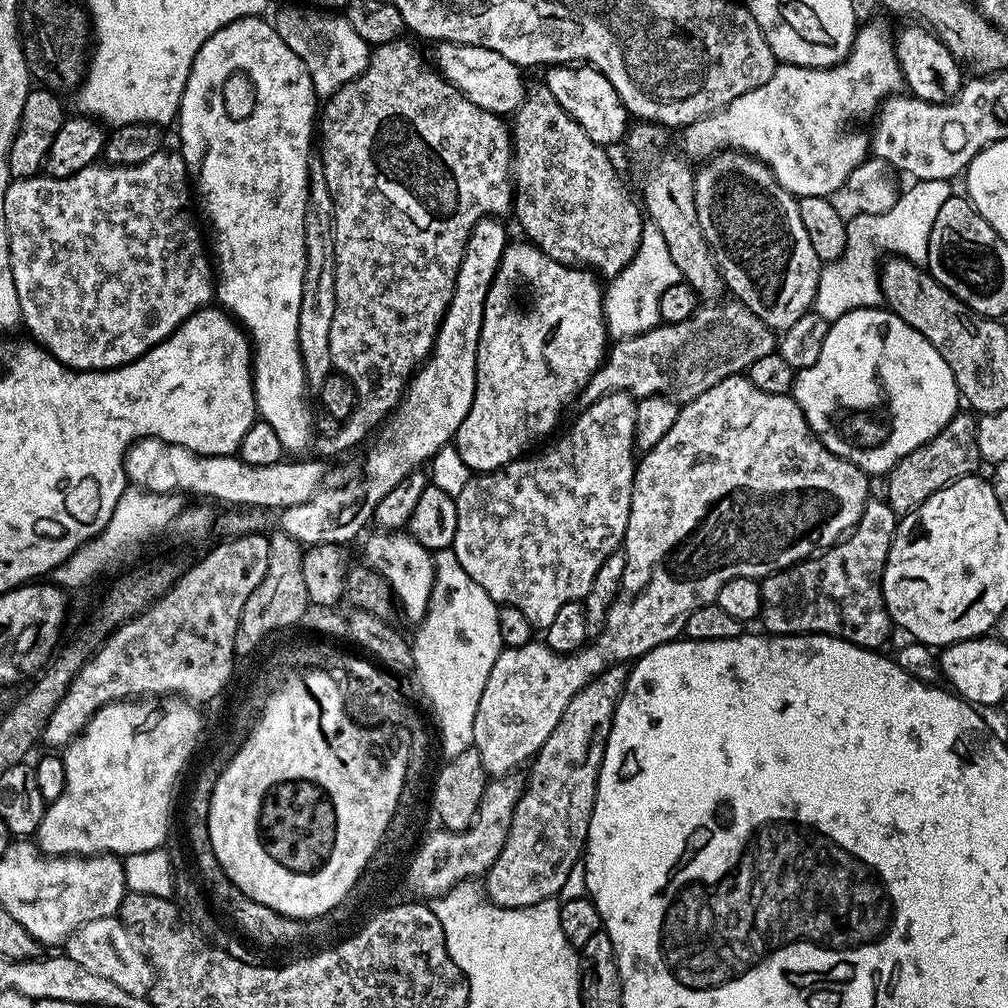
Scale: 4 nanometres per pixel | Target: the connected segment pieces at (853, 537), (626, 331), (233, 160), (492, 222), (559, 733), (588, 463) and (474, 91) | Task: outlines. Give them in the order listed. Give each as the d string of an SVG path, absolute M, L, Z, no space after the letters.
M870 498L864 504L855 528L843 537L846 546L837 542L819 553L821 558L826 560L826 580L832 578L832 586L842 584L836 582L836 576L848 576L848 637L845 641L857 644L860 648L879 649L884 646L880 644L886 643L888 635L894 632L892 617L884 604L884 591L880 589L880 580L884 576L892 539L896 537L897 523L898 514L888 505L887 499Z
M645 223L642 238L634 258L619 274L611 277L609 286L604 292L604 323L608 326L608 335L613 341L625 340L627 336L637 336L657 327L660 319L660 299L666 286L681 283L678 266L674 266L674 258L670 258L670 250L666 246L666 238L656 225Z
M263 15L244 16L241 20L230 22L225 28L216 31L202 46L202 50L198 50L180 99L178 113L180 145L178 145L178 151L184 157L184 161L188 163L188 174L194 181L195 195L198 197L199 203L200 200L204 203L204 212L208 215L209 222L212 223L213 234L216 235L214 268L218 273L218 283L214 288L215 299L218 301L219 307L223 308L229 316L235 318L250 337L253 351L252 389L256 395L256 410L259 419L274 426L274 431L282 441L285 453L300 454L303 453L300 451L311 442L312 438L314 439L314 412L308 409L307 398L309 399L309 397L306 395L304 383L302 354L298 350L298 309L302 307L302 278L306 274L304 223L308 206L308 165L314 156L312 136L314 140L314 121L318 116L318 97L302 58L298 58L298 54L294 54L294 50L290 50L290 46L286 46L286 42L282 42L282 38L276 33L275 23L268 21L267 24L264 19Z
M485 218L472 228L472 235L464 248L462 266L456 275L454 294L440 323L432 352L409 379L398 407L379 429L376 444L367 445L369 448L364 456L361 476L350 477L341 488L331 482L325 483L306 502L283 509L279 513L279 531L302 546L348 546L367 524L373 523L374 510L385 494L390 494L402 478L427 465L438 450L449 447L455 441L458 426L462 426L474 402L476 351L482 334L488 287L492 285L504 249L510 243L510 237L500 224L503 223L499 219Z
M624 666L605 668L599 676L594 676L585 688L578 690L578 694L570 698L570 706L562 710L562 718L558 718L554 734L546 738L546 742L531 761L527 769L528 776L526 775L524 780L524 793L518 798L516 809L512 812L512 825L502 846L502 854L498 854L494 866L490 866L486 873L487 899L498 907L525 908L543 900L559 897L570 870L582 860L596 801L600 767L604 761L606 742L610 738L614 722L614 710L618 706L620 695L624 693L624 683L627 680L628 668Z
M609 392L608 395L591 401L587 405L588 409L573 422L572 429L549 452L540 452L537 456L528 454L519 460L512 460L496 472L473 475L466 482L462 494L455 497L458 506L458 534L454 534L450 551L458 558L466 574L470 574L470 578L474 578L474 582L478 582L478 586L482 586L482 590L486 590L486 594L490 594L490 598L495 600L497 605L517 608L537 629L543 630L550 622L554 622L562 606L583 601L588 591L592 589L592 583L602 562L606 562L606 558L623 545L630 518L630 498L638 463L637 457L635 455L632 457L632 452L637 451L636 406L637 401L627 392Z
M440 42L435 45L435 67L441 76L444 76L470 102L496 116L507 117L515 113L524 102L526 83L522 77L522 69L510 58L502 58L494 50L486 50L482 46L469 44L449 44Z

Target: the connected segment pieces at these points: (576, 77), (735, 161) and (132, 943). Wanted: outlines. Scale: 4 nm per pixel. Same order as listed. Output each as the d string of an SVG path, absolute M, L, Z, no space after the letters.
M562 64L552 66L547 69L543 83L554 94L554 98L590 134L594 142L605 146L613 146L625 139L630 127L630 113L628 107L618 98L618 90L606 77L591 66L573 66L571 64Z
M721 150L715 156L705 159L694 172L694 206L698 210L698 222L702 226L702 232L706 242L712 251L712 257L720 268L720 273L724 279L724 287L735 299L750 309L767 328L771 328L777 334L783 334L797 320L802 318L804 313L811 313L816 303L816 291L820 281L820 269L822 262L818 254L814 254L814 246L810 246L810 234L806 234L806 226L802 222L800 205L797 197L791 196L779 182L772 177L772 171L767 168L761 160L756 160L752 156L747 156L745 152L735 150Z
M119 915L106 918L94 918L94 922L86 922L71 932L62 945L63 955L69 956L78 966L90 970L90 974L99 974L114 986L122 986L126 994L147 997L152 987L154 973L152 963L138 943L133 929L121 922Z

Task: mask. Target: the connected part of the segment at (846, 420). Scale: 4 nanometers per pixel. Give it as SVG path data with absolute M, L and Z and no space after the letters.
M884 306L859 308L853 312L847 312L842 318L831 321L829 332L822 342L821 353L818 354L817 362L808 369L802 369L798 372L792 385L791 395L794 397L796 405L802 410L802 414L812 428L813 434L822 442L822 446L826 446L826 450L830 450L838 458L858 466L866 474L873 474L872 472L887 474L891 472L898 461L906 458L906 454L918 450L918 446L933 440L956 417L956 413L962 404L960 391L957 390L954 382L954 374L950 370L950 366L946 366L946 362L942 362L942 354L938 354L938 350L934 350L934 346L930 346L930 342L926 342L926 338L922 338L922 334L918 334L918 330L906 326L906 322L902 322L902 318L898 318L898 314L889 312L887 307Z

